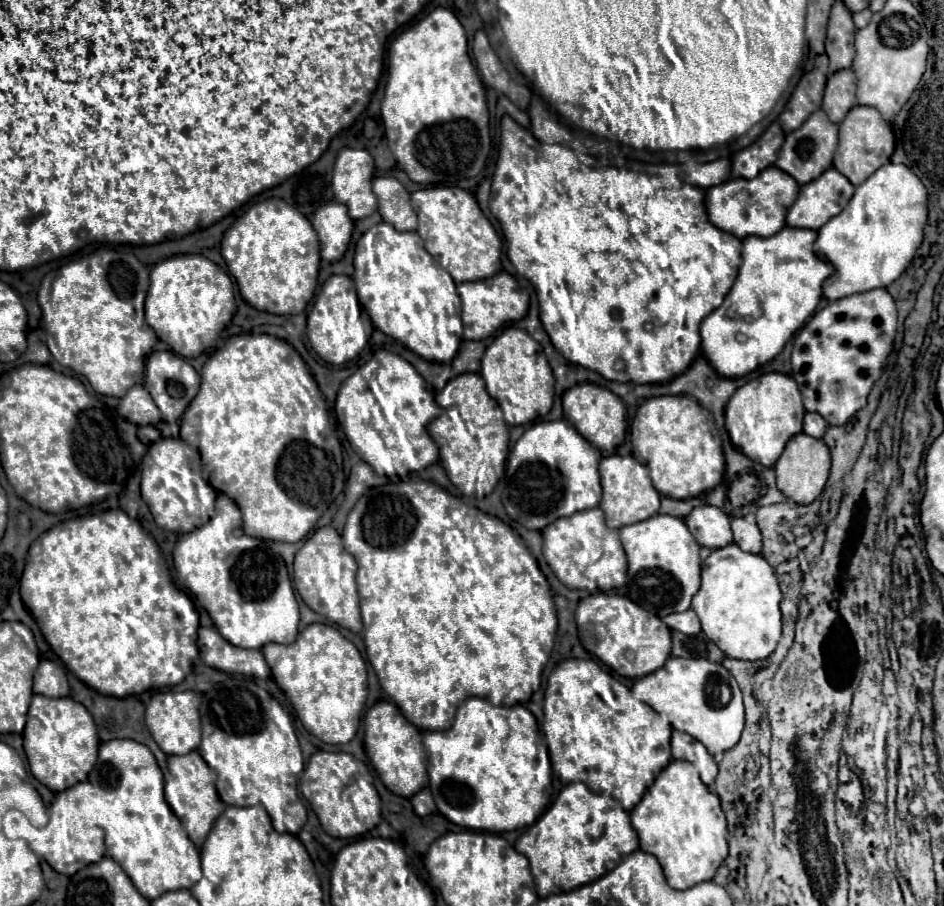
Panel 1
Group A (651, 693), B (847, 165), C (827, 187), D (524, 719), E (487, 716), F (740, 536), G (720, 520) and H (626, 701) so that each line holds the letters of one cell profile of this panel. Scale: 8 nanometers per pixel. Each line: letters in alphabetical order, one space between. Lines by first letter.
A
B
C
D E
F
G
H

